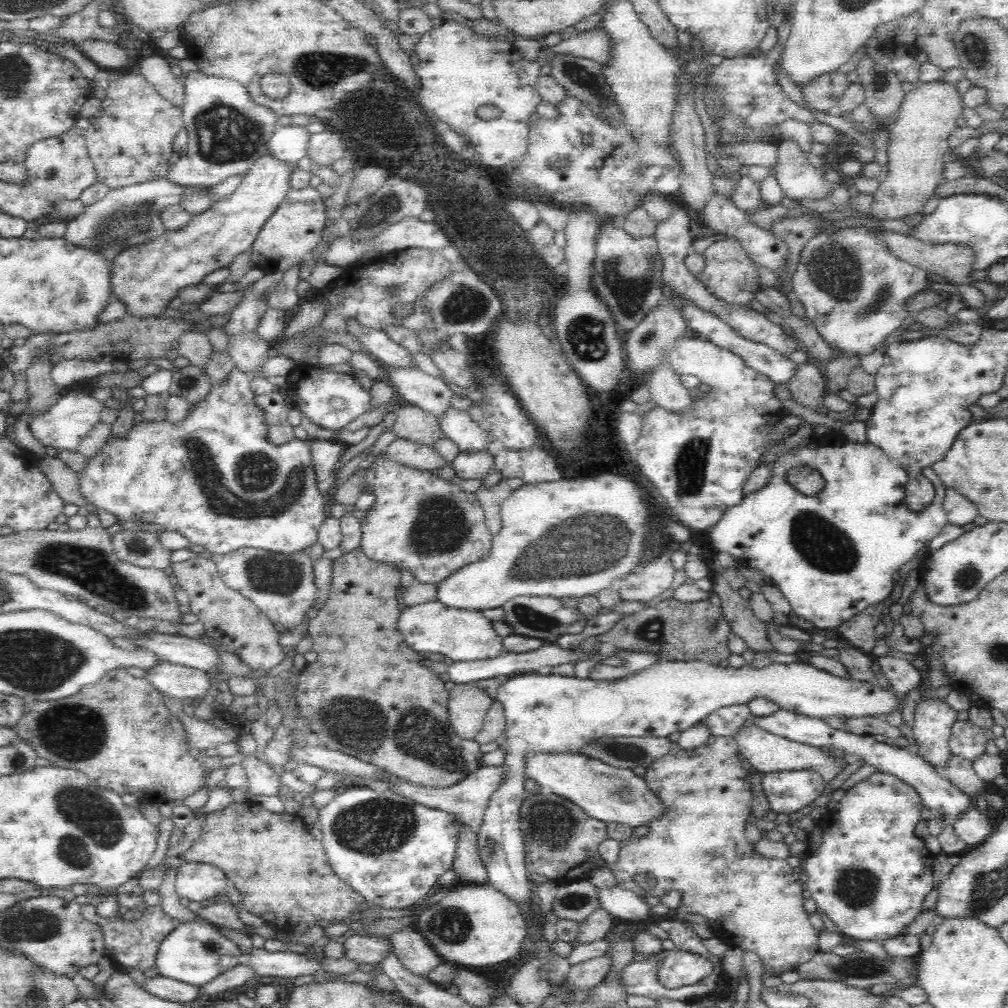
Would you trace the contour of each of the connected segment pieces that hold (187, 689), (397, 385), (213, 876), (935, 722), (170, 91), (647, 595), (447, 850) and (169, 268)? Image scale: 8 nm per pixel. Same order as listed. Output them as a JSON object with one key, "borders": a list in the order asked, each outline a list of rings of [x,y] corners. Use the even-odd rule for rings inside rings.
{"borders":[[[[162,661],[144,668],[144,671],[144,678],[158,692],[175,699],[203,696],[212,683],[204,671]]],[[[383,366],[384,379],[396,390],[396,394],[408,402],[438,418],[451,406],[450,388],[438,377],[429,376],[416,367]]],[[[200,862],[184,863],[175,875],[175,892],[178,897],[198,903],[226,899],[228,881],[222,870]]],[[[928,696],[920,700],[914,712],[913,735],[917,740],[914,750],[939,771],[943,771],[951,750],[949,738],[957,711],[942,697]]],[[[152,54],[138,62],[140,74],[170,104],[182,107],[184,104],[184,85],[170,71],[170,63],[162,56]]],[[[659,556],[626,576],[619,590],[621,600],[655,602],[672,586],[676,571],[669,556]]],[[[347,785],[331,794],[319,812],[316,832],[322,839],[330,867],[368,904],[384,908],[414,908],[428,898],[438,880],[450,872],[456,860],[462,822],[460,816],[415,803],[412,798],[375,785]]],[[[263,155],[242,176],[234,194],[212,203],[206,212],[193,216],[180,230],[123,250],[111,266],[113,298],[126,303],[127,314],[154,317],[168,308],[168,301],[180,288],[198,284],[210,272],[229,266],[238,254],[251,250],[257,234],[286,200],[296,167],[296,163]]]]}

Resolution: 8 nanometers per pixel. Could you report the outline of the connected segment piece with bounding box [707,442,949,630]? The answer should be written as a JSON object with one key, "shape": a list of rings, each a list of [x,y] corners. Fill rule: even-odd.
{"shape":[[[823,442],[806,445],[795,451],[786,451],[778,455],[778,460],[773,462],[774,476],[772,480],[764,486],[761,490],[748,494],[742,499],[742,502],[735,507],[726,509],[726,512],[720,517],[720,520],[710,529],[708,532],[708,544],[717,551],[728,552],[730,556],[733,556],[738,565],[761,570],[768,578],[769,583],[778,586],[782,594],[786,596],[791,604],[791,610],[796,612],[800,618],[812,622],[814,627],[819,629],[837,629],[842,622],[850,620],[853,616],[860,614],[863,610],[874,606],[875,604],[886,603],[886,608],[890,608],[894,602],[887,602],[895,587],[895,581],[892,577],[894,573],[902,568],[908,560],[916,557],[916,553],[923,547],[927,547],[927,544],[934,538],[944,525],[949,522],[946,520],[945,510],[943,509],[943,502],[945,499],[945,493],[947,489],[942,485],[940,478],[933,472],[932,468],[926,468],[922,470],[921,474],[934,486],[935,496],[933,501],[921,511],[912,511],[908,509],[906,503],[904,503],[905,490],[907,483],[909,482],[908,473],[903,466],[900,466],[896,461],[890,460],[890,457],[886,456],[882,449],[876,445],[866,443],[850,442],[852,446],[826,446]],[[800,467],[814,468],[820,472],[824,481],[826,481],[826,488],[816,494],[816,496],[805,496],[800,491],[794,489],[792,484],[788,483],[789,470]]]}

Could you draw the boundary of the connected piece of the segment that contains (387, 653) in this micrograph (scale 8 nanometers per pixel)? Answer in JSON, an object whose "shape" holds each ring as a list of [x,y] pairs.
{"shape":[[[361,547],[354,548],[350,552],[343,554],[333,562],[334,570],[331,582],[331,593],[322,607],[316,608],[317,611],[306,621],[305,633],[313,641],[313,650],[318,653],[314,663],[306,664],[300,671],[299,684],[296,688],[296,701],[299,705],[301,716],[310,721],[310,731],[312,732],[313,741],[321,747],[343,752],[344,754],[358,758],[358,760],[369,762],[390,775],[399,779],[413,782],[420,786],[430,787],[448,787],[454,786],[458,780],[462,780],[466,774],[482,766],[483,752],[479,749],[480,745],[472,740],[460,738],[454,729],[450,726],[447,713],[448,691],[444,689],[444,683],[438,675],[422,665],[425,657],[422,653],[410,649],[402,641],[398,629],[396,629],[402,608],[398,602],[398,586],[400,586],[400,569],[391,562],[376,562],[370,560],[363,553]]]}

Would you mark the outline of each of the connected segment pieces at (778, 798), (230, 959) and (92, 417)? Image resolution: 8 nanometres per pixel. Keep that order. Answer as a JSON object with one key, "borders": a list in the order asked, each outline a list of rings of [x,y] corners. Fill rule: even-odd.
{"borders":[[[[784,770],[782,772],[765,773],[761,782],[764,794],[768,799],[769,810],[776,813],[778,817],[782,815],[790,816],[813,804],[814,800],[822,794],[824,784],[825,780],[818,773],[809,770]]],[[[190,921],[178,925],[161,943],[155,961],[160,976],[202,986],[218,975],[242,963],[242,952],[228,938],[220,935],[208,921]]],[[[80,383],[80,386],[76,386],[72,392],[64,394],[56,406],[50,408],[50,412],[38,416],[38,418],[28,418],[29,428],[33,434],[33,437],[44,444],[44,446],[52,446],[52,448],[61,448],[62,450],[76,451],[82,438],[86,437],[93,425],[101,422],[101,413],[104,410],[102,402],[98,402],[92,398],[90,394],[90,387],[87,384]]]]}

